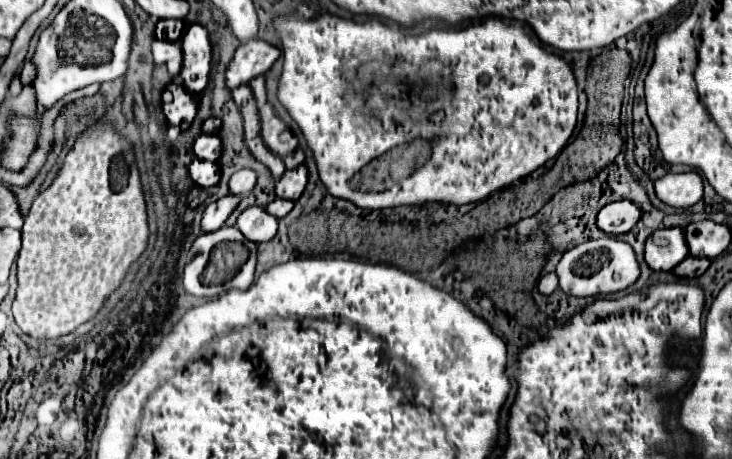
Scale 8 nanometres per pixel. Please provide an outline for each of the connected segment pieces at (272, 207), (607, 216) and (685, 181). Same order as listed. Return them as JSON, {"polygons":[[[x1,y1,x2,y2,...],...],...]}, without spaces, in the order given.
{"polygons":[[[274,199,270,205,266,205,266,211,270,215,274,215,276,219,282,219,284,215,288,215,292,211,294,203,292,201,286,201,286,199]],[[614,201,600,209,596,215,596,227,608,235,622,235,628,233,640,217,642,211,632,201]],[[694,171,680,175,668,173,654,181,654,191,662,203,674,209,686,209,702,199,702,177]]]}

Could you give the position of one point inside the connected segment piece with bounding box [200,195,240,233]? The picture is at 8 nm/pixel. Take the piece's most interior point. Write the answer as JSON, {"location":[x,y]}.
{"location":[215,214]}

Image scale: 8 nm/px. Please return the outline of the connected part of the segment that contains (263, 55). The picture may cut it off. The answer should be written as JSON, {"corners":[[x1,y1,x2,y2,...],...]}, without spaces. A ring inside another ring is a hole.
{"corners":[[260,39,246,41,240,45,226,69,226,87,234,89,246,85,254,77,266,73,272,63,280,57,280,51]]}

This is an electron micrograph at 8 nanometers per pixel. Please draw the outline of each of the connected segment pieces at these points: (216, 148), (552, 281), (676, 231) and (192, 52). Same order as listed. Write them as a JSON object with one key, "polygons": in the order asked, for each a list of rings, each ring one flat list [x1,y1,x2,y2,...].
{"polygons":[[[200,135,200,137,196,137,192,151,198,159,214,163,214,161,218,161,218,157,222,153,222,143,216,135]],[[548,273,548,275,544,275,544,277,538,281,538,291,540,291,542,295,550,295,556,287,558,287,556,273]],[[680,227,654,231,646,239,644,259,648,267,654,271,672,271,686,257,688,257,688,247]],[[190,25,182,37,182,71,180,79,190,93,198,95,208,85,212,45,202,25]]]}

